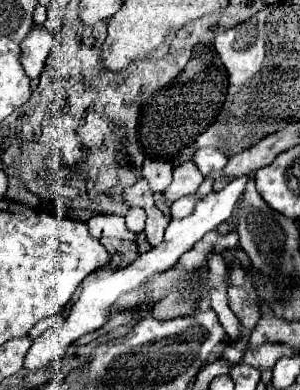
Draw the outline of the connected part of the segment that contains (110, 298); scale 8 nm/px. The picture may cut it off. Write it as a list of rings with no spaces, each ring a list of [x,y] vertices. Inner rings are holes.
[[[241,175],[237,179],[233,179],[231,183],[227,183],[221,191],[211,191],[207,193],[203,199],[199,199],[199,203],[195,205],[193,213],[185,219],[171,219],[169,227],[165,229],[165,237],[161,241],[159,247],[153,247],[151,251],[139,255],[131,265],[115,271],[115,273],[91,273],[87,279],[83,279],[81,283],[81,295],[77,299],[77,303],[71,307],[71,313],[69,317],[65,319],[65,323],[59,323],[57,327],[45,331],[41,337],[37,337],[31,345],[31,349],[27,351],[25,355],[25,367],[27,369],[39,369],[39,367],[45,367],[49,365],[51,361],[59,359],[65,355],[65,349],[75,343],[81,335],[85,333],[91,333],[99,327],[103,327],[117,303],[117,299],[127,293],[127,291],[133,291],[133,289],[139,289],[141,285],[145,285],[145,281],[153,275],[153,273],[161,273],[161,271],[167,271],[171,269],[179,257],[183,253],[187,253],[199,239],[203,239],[205,233],[213,231],[215,227],[219,227],[221,223],[225,223],[231,215],[233,215],[233,209],[235,209],[235,203],[239,201],[239,197],[243,195],[245,191],[245,185],[247,181],[251,179],[251,175]]]

